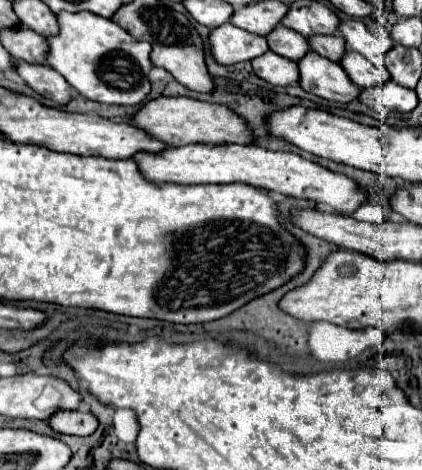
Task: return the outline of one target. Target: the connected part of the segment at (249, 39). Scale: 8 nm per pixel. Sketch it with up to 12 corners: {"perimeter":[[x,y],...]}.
{"perimeter":[[231,22],[213,28],[209,52],[221,66],[253,60],[265,38]]}

